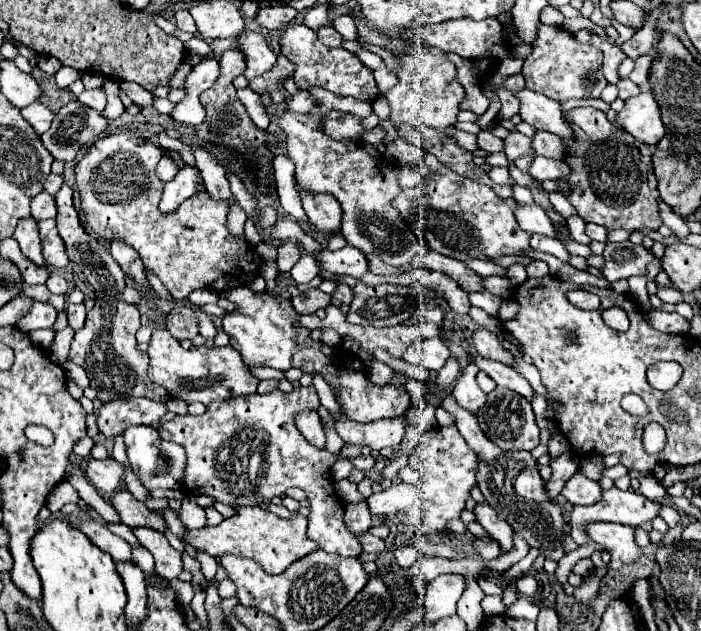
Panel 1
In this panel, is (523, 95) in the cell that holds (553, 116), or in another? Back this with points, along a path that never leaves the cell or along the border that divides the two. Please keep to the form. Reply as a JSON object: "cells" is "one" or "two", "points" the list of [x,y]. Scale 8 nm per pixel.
{"cells":"one","points":[[536,112]]}

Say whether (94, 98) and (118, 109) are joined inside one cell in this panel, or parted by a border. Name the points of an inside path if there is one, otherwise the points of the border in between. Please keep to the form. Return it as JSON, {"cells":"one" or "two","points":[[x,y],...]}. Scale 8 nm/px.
{"cells":"two","points":[[102,112],[104,111],[106,106],[106,96],[103,88]]}

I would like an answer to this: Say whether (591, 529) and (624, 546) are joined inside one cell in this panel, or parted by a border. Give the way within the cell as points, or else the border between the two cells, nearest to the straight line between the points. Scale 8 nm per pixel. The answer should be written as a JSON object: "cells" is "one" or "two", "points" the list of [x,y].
{"cells":"one","points":[[608,532]]}

